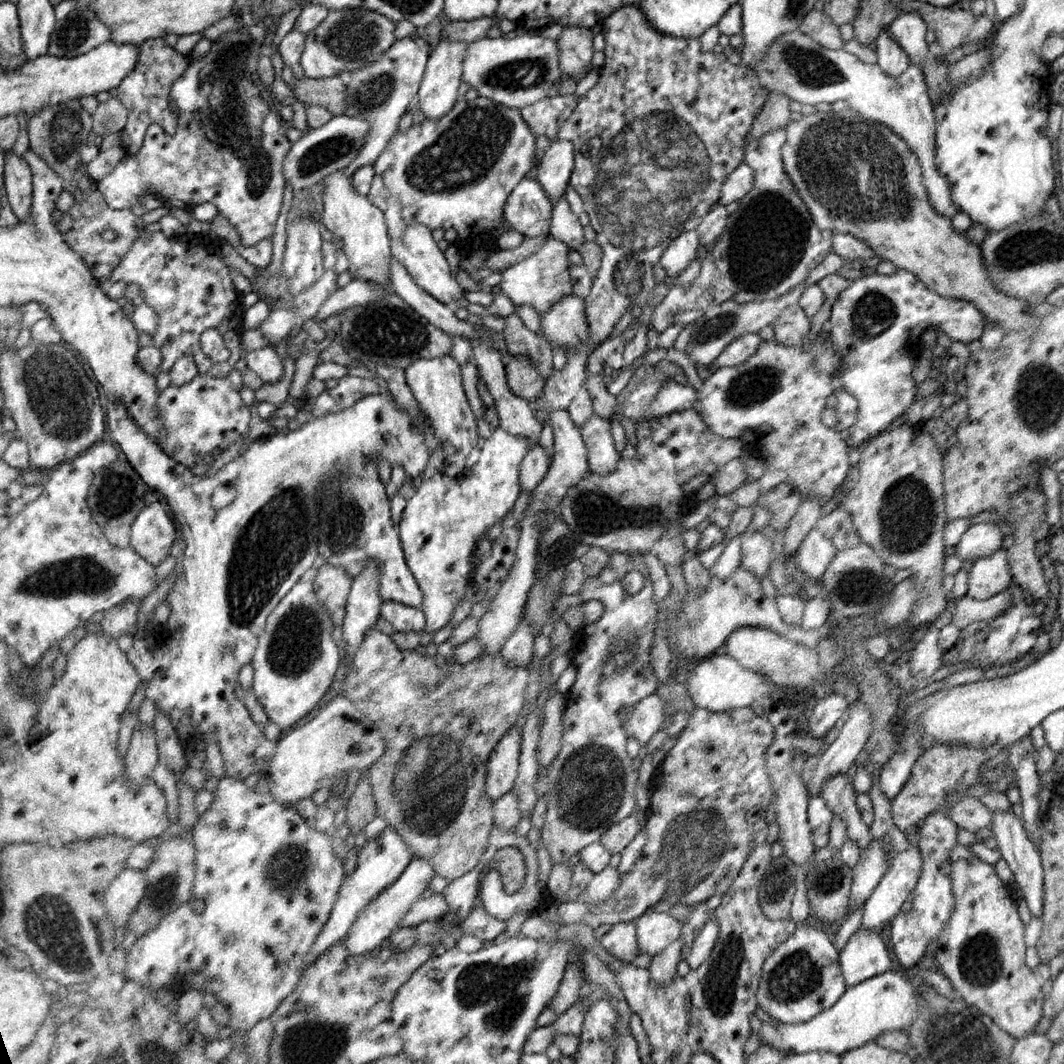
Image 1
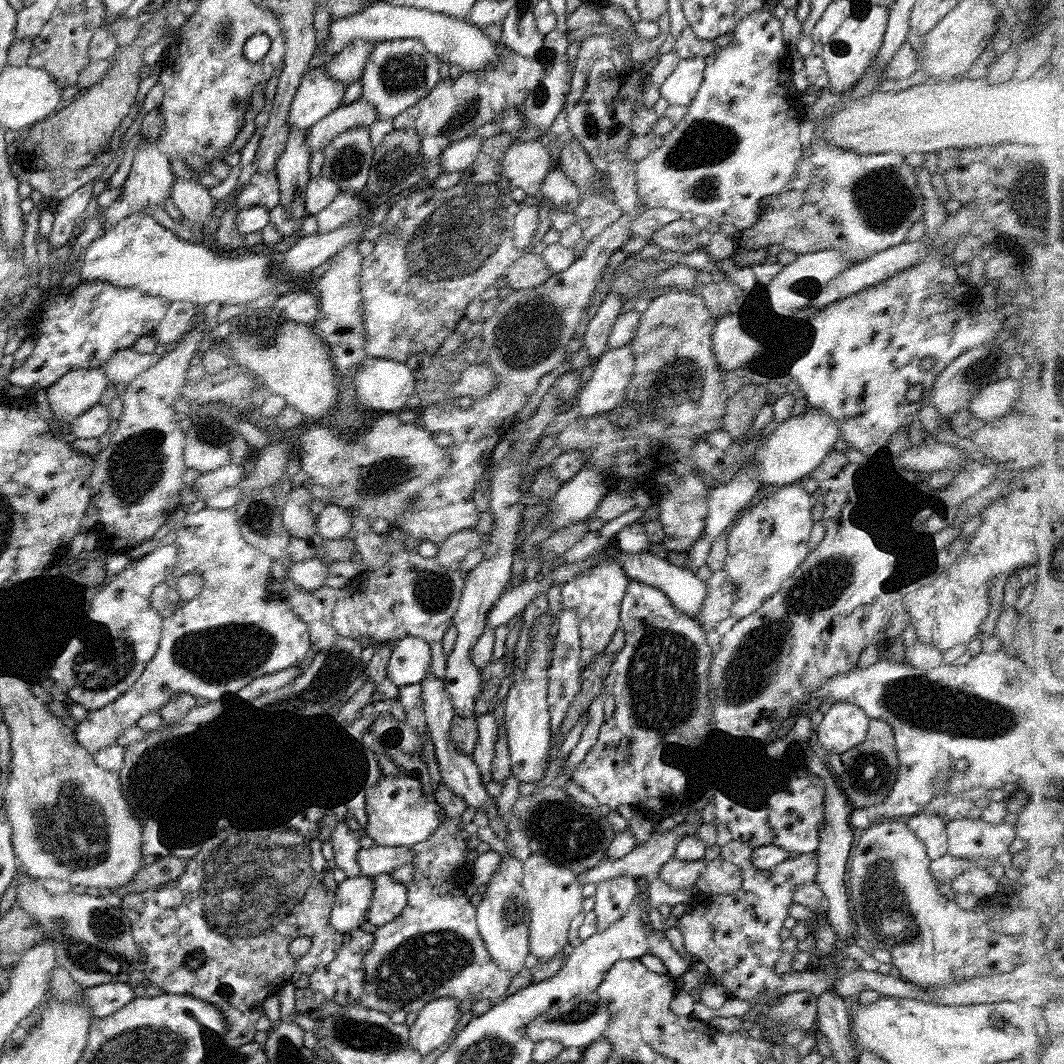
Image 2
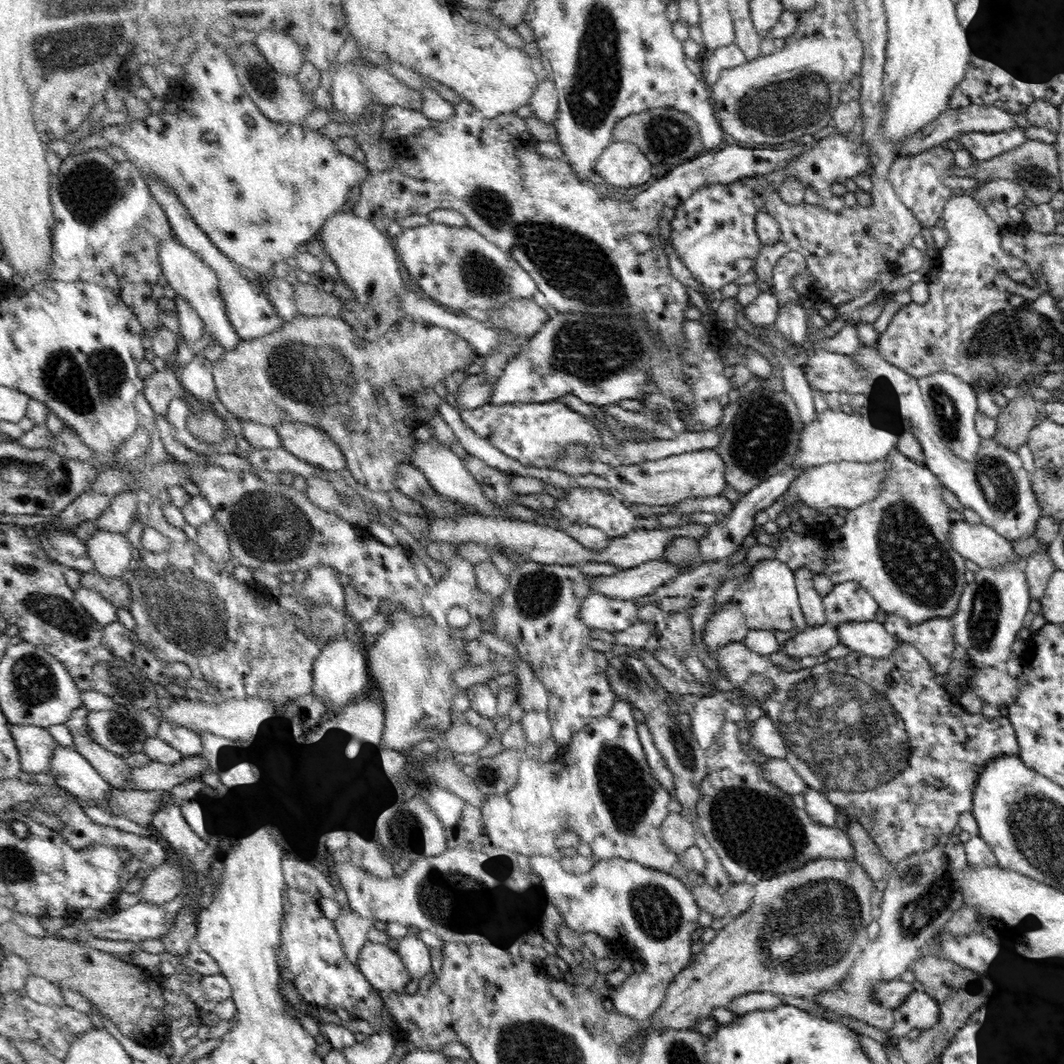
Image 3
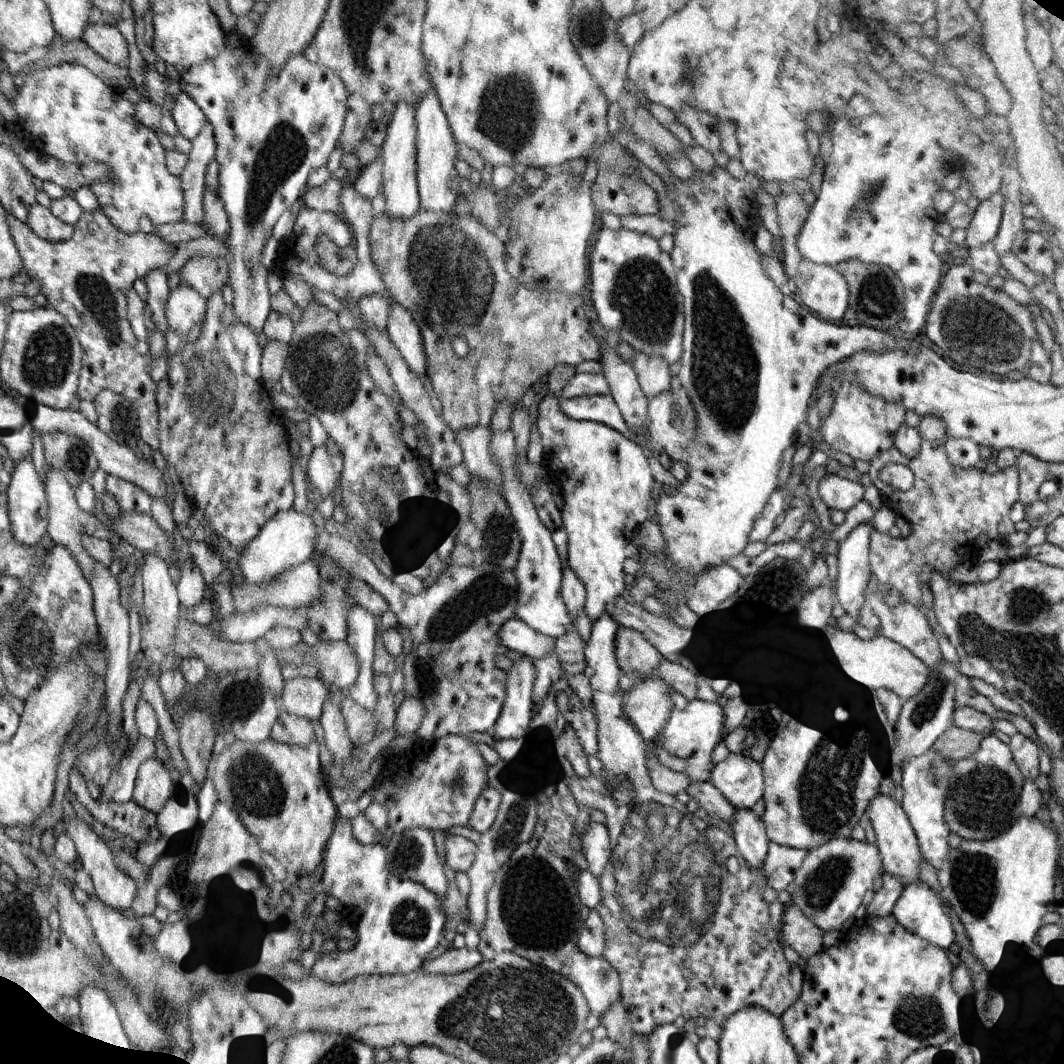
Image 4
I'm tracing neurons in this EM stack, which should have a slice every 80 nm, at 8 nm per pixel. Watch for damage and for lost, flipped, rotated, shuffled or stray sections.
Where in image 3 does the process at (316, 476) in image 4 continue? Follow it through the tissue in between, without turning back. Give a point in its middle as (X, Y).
(322, 585)

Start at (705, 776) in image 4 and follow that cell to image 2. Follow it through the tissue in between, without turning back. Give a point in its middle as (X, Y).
(399, 815)

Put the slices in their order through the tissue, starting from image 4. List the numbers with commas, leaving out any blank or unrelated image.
4, 1, 3, 2

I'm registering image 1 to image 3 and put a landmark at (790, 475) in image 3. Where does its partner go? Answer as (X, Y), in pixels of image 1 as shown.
(414, 296)

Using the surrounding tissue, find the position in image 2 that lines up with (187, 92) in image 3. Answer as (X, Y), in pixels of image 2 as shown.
(969, 302)

